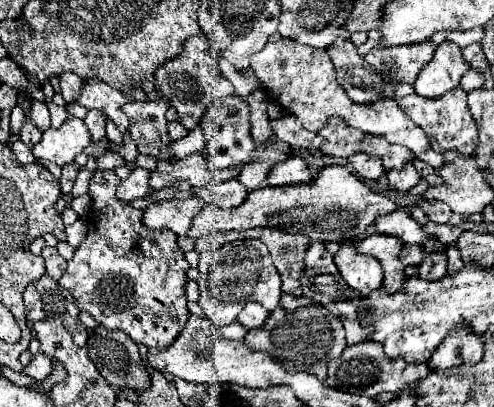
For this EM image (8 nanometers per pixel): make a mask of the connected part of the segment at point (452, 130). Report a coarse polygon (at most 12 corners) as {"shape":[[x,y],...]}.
{"shape":[[466,92],[438,100],[412,94],[400,108],[430,146],[466,156],[478,146]]}

